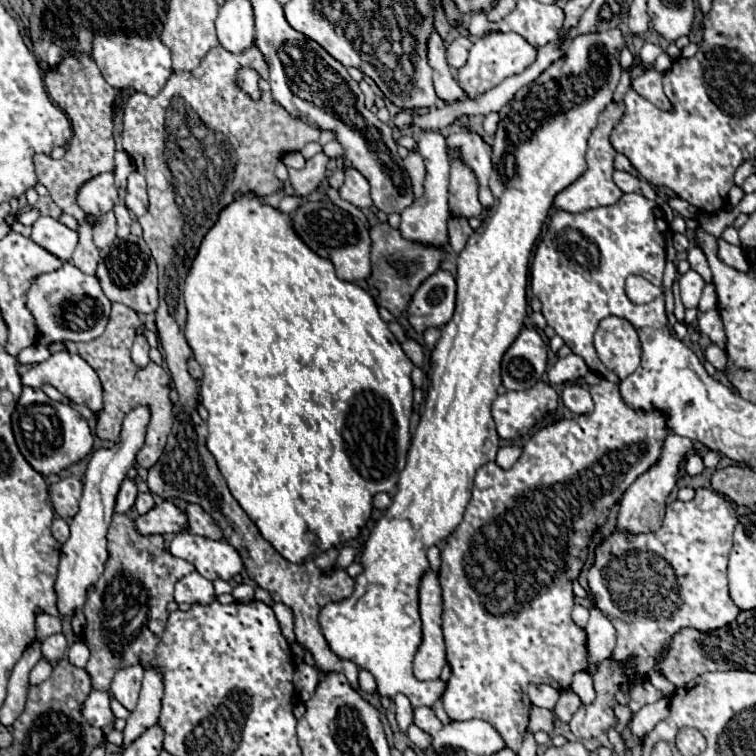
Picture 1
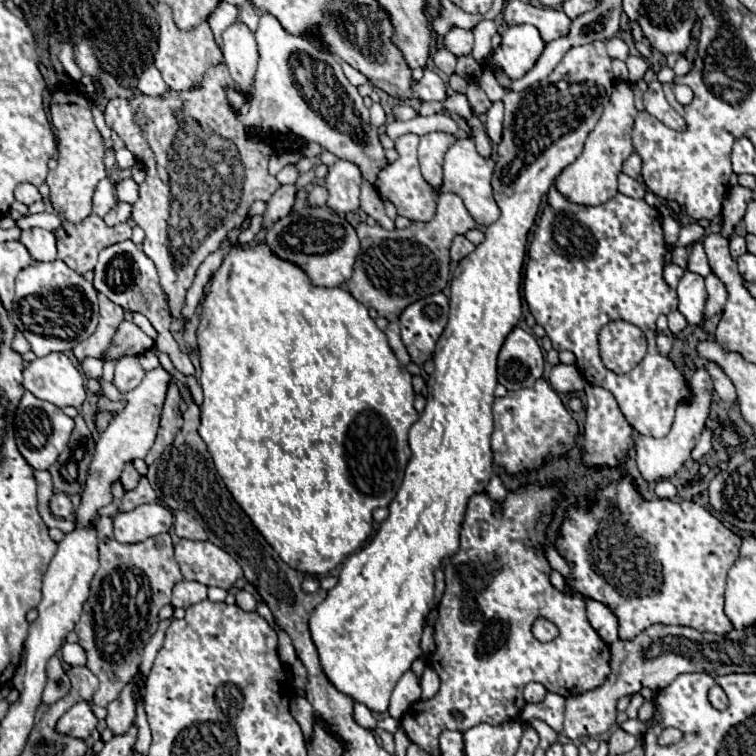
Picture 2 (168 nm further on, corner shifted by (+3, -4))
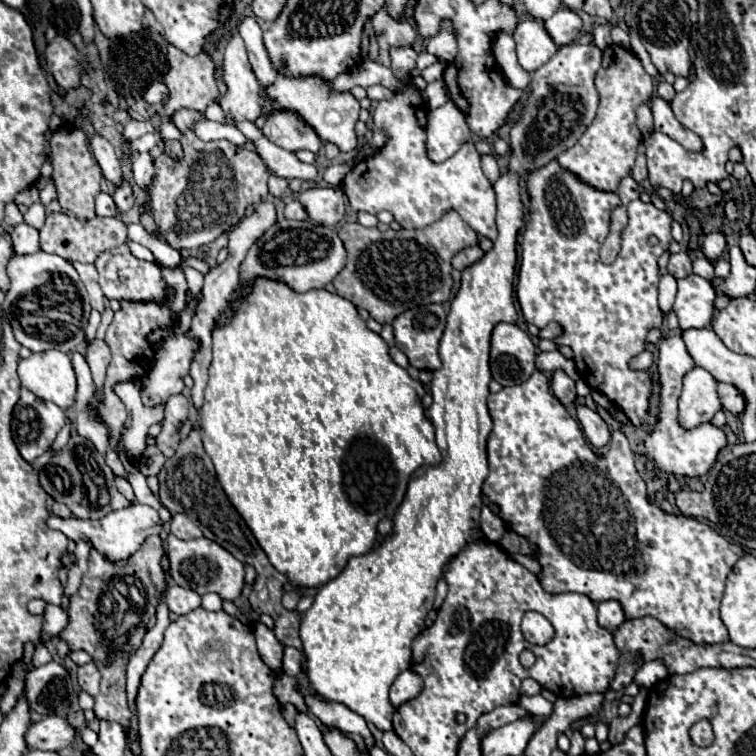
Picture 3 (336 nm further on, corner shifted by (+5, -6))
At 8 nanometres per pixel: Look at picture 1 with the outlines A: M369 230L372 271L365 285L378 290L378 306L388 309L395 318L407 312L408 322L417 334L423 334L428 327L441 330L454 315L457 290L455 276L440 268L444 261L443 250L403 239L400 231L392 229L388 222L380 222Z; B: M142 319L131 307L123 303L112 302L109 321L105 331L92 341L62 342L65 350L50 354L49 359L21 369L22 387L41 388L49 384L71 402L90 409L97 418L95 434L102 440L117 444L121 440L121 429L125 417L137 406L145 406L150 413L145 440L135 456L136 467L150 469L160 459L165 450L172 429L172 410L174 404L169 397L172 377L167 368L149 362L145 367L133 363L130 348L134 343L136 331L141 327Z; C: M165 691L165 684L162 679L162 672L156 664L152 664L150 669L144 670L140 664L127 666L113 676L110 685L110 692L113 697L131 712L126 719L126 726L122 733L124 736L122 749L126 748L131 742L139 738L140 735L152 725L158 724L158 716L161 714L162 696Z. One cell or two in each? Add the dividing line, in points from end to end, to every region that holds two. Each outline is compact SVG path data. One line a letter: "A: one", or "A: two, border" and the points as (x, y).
A: two, border (439, 269), (435, 270), (414, 291), (407, 304), (406, 311)
B: two, border (65, 350), (78, 354), (94, 370), (100, 380), (103, 406), (97, 418)
C: two, border (144, 670), (135, 708), (131, 712)

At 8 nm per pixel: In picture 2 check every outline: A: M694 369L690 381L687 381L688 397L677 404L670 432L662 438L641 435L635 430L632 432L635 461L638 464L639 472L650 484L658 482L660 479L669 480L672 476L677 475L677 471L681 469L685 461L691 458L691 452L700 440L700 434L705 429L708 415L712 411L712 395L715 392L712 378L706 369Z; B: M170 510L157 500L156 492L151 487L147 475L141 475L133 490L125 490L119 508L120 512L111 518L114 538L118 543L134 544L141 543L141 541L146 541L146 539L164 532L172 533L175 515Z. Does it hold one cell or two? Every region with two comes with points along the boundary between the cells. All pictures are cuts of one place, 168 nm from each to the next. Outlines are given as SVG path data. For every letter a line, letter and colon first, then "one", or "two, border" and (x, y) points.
A: one
B: two, border (157, 501), (143, 502), (132, 510), (120, 512)

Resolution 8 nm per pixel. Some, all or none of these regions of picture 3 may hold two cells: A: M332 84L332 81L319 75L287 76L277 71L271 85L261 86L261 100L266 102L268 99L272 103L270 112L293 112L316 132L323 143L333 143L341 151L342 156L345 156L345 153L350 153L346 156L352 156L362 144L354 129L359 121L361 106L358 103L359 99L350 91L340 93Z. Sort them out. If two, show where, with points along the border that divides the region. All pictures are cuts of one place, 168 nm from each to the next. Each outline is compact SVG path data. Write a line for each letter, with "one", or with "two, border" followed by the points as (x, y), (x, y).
A: one

